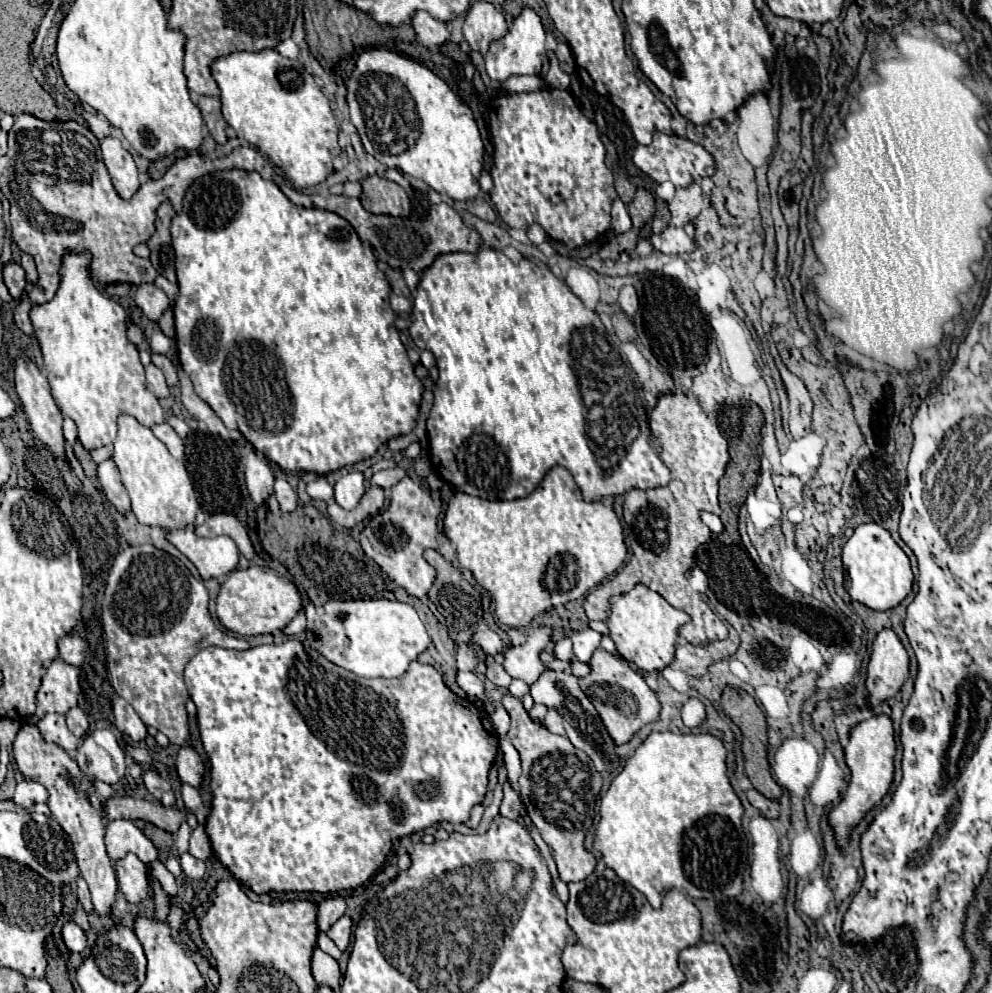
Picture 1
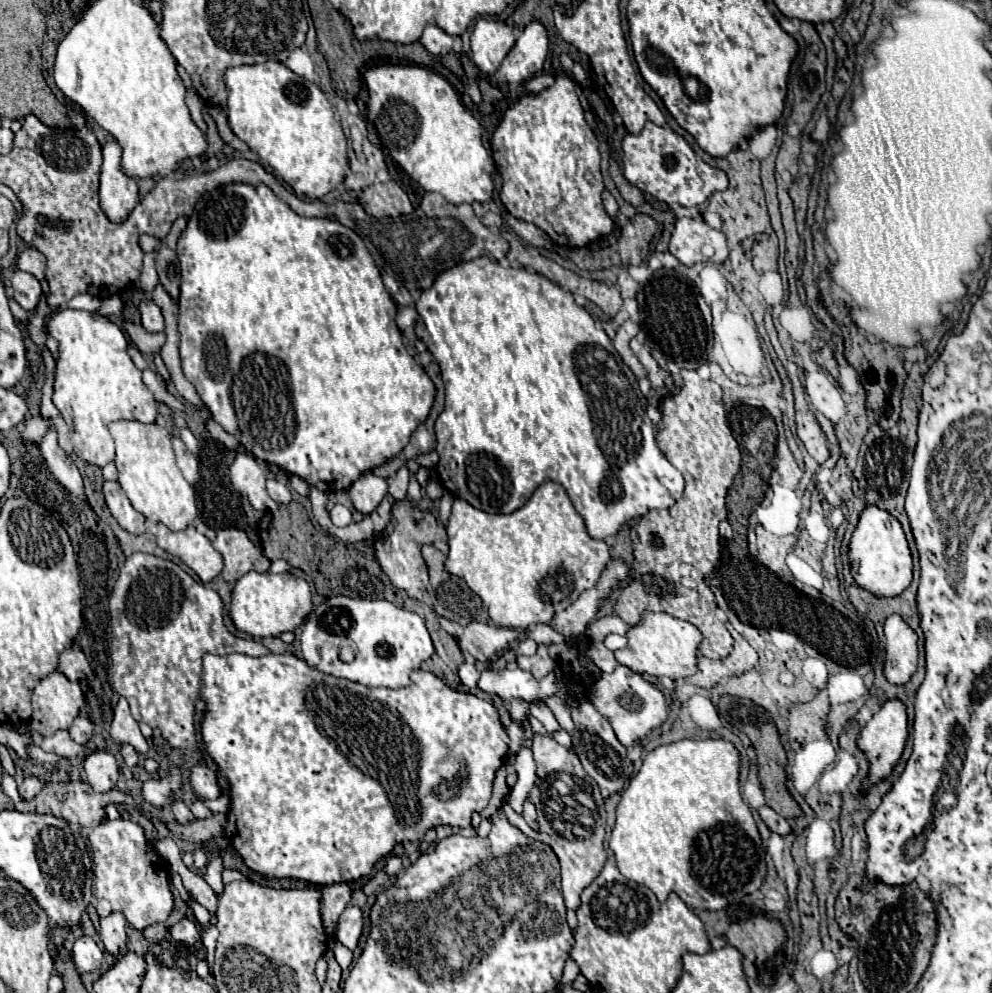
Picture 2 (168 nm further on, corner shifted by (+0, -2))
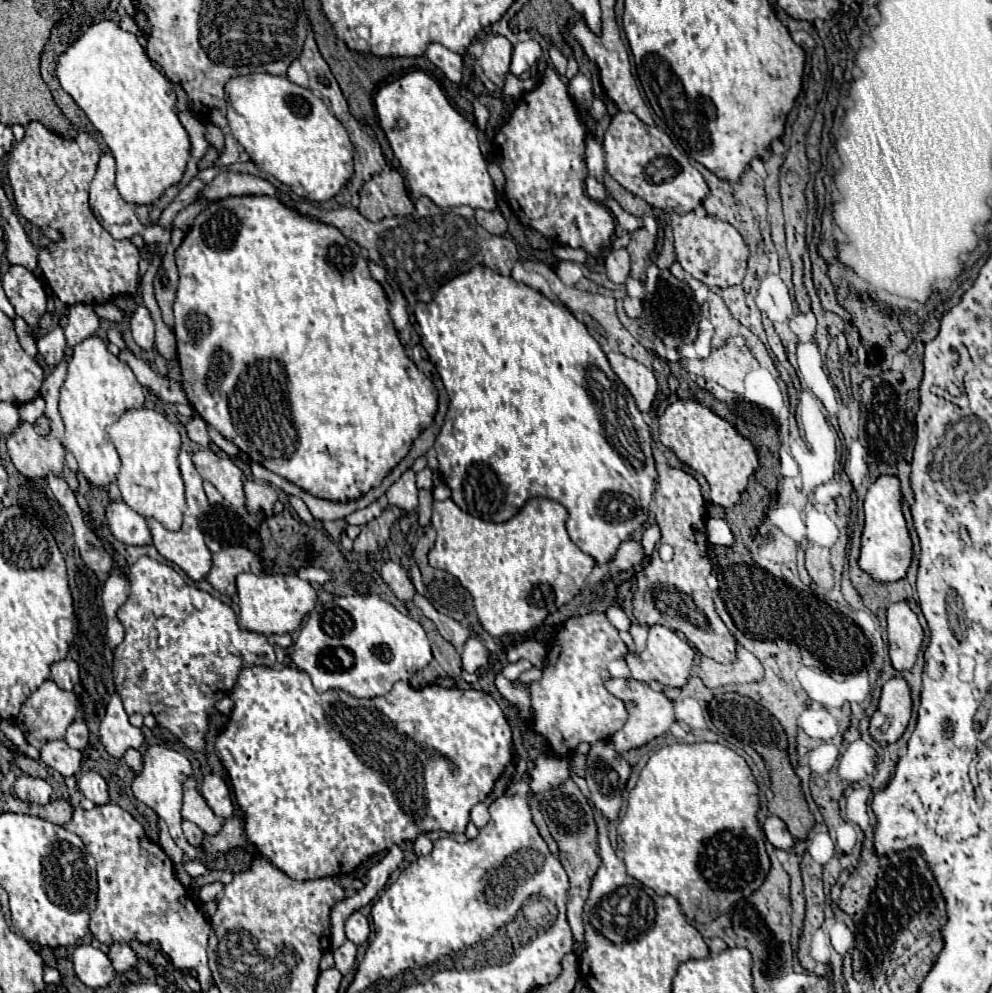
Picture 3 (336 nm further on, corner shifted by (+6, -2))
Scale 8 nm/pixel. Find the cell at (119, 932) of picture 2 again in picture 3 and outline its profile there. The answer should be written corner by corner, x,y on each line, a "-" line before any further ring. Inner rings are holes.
120,943
110,945
108,957
110,957
116,973
122,973
122,975
128,973
128,971
132,971
136,967
136,963
138,963
136,953
128,945
120,945

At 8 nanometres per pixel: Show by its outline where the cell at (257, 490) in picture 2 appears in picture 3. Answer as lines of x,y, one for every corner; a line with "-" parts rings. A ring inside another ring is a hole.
198,449
192,453
192,463
200,477
212,483
232,507
242,507
246,503
244,475
228,457
218,457
210,449

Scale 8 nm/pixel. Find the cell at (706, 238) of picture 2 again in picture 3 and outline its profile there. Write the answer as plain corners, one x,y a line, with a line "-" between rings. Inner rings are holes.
698,206
686,215
672,213
670,225
674,231
674,249
678,263
694,279
702,281
708,287
720,287
720,289
734,287
744,279
750,251
742,235
730,223
708,217
704,207

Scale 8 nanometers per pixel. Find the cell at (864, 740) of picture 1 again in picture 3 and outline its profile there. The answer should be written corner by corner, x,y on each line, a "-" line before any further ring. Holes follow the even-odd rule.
892,677
882,687
878,711
870,721
870,735
880,743
894,743
902,737
912,717
910,685
902,677

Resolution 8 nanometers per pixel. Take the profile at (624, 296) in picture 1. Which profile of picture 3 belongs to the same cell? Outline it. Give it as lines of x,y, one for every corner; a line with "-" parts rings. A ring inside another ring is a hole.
612,249
606,257
606,275
614,283
624,283
630,275
630,255
622,249

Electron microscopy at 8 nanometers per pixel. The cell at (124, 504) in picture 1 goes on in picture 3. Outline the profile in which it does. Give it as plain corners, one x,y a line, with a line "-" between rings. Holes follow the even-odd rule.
124,501
122,503
110,503
106,507
106,519
112,535
126,543
126,545
150,545
152,535
146,525
146,519
140,517
136,511
132,511

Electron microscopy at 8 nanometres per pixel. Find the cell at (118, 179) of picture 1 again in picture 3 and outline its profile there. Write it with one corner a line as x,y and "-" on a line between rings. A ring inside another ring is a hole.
104,153
90,185
90,207
96,213
100,225
114,239
130,239
132,235
140,235
144,227
136,219
134,207
126,203
116,191
114,173
114,157
110,153

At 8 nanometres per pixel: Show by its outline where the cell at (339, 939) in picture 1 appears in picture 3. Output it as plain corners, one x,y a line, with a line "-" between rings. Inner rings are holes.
356,911
356,913
352,913
352,915
346,919
344,931
346,931
346,937
348,937
352,943
362,945
362,943
368,939
368,935
370,935
368,919
366,919
360,911

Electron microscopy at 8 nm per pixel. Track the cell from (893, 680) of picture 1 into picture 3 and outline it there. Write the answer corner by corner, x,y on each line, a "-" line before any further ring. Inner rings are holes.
892,603
888,607
888,653
896,671
912,669
922,639
922,625
908,603

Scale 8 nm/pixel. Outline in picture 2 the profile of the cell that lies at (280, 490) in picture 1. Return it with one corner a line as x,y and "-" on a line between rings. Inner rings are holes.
268,479
266,487
268,487
270,497
272,497
276,503
288,505
288,503
292,501
292,493
290,493
290,489
288,489
284,483
280,483
280,481
276,481
276,479

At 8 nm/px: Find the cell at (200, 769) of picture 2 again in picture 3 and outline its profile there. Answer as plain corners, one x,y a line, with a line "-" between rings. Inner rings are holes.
206,775
200,787
204,799
208,801
210,809
222,817
222,819
230,819
234,815
234,805
232,805
232,797
230,797
230,789
226,787
226,783
216,777
216,775

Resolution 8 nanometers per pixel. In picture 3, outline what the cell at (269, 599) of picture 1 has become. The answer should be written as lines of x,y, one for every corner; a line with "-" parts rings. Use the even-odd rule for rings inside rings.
242,573
238,575
238,607
240,607
240,621
238,625
248,631
264,633
264,635
284,635
292,633
300,627
302,619
314,609
316,605
316,591
314,587
300,579
298,575
254,575

